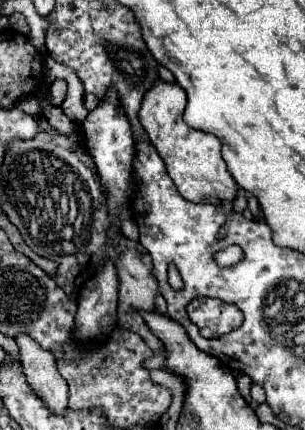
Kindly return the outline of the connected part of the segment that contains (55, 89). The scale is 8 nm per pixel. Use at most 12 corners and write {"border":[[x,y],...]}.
{"border":[[60,79],[50,85],[53,105],[65,100],[67,83]]}

